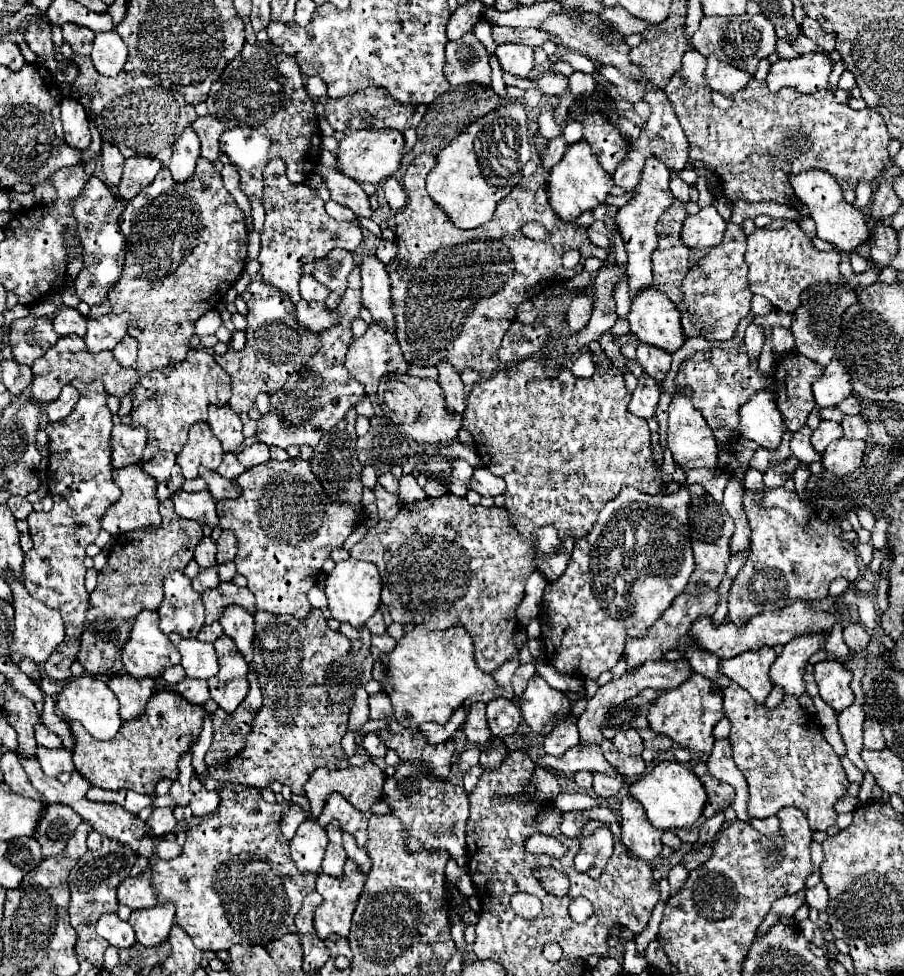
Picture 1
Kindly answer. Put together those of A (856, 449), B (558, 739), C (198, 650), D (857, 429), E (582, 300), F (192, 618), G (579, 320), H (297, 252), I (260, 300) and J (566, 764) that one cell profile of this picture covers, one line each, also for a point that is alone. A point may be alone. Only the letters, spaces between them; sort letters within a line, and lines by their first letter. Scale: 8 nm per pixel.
A
B
C
D
E G
F
H
I
J

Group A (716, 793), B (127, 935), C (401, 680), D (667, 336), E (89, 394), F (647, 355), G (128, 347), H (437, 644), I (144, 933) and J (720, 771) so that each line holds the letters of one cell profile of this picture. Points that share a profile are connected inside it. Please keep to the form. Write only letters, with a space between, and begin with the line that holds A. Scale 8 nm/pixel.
A
B
C H
D
E
F
G
I
J

